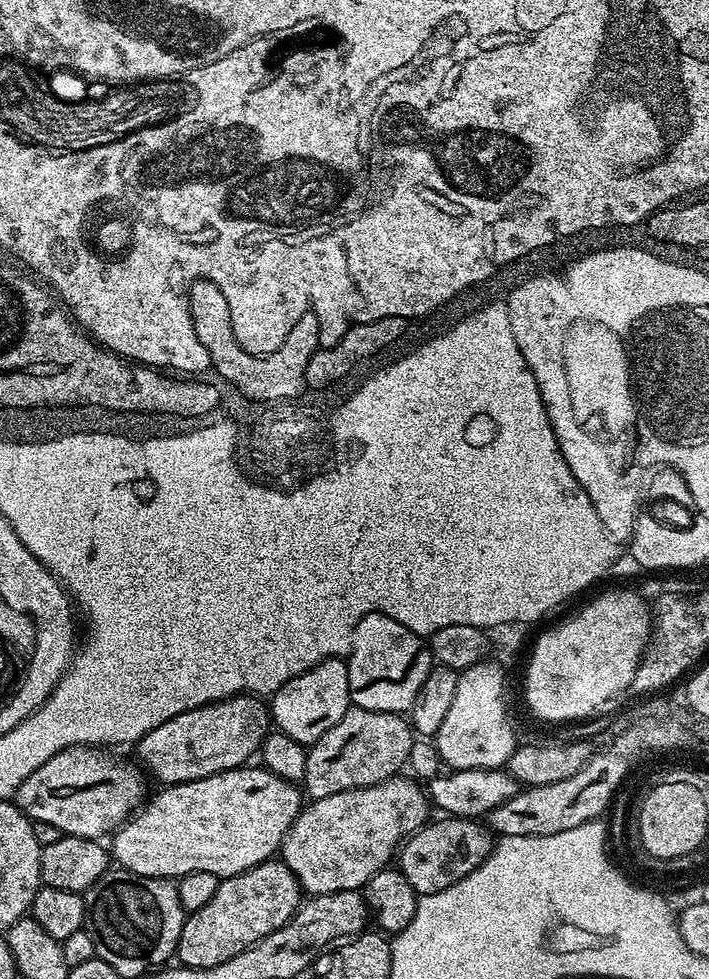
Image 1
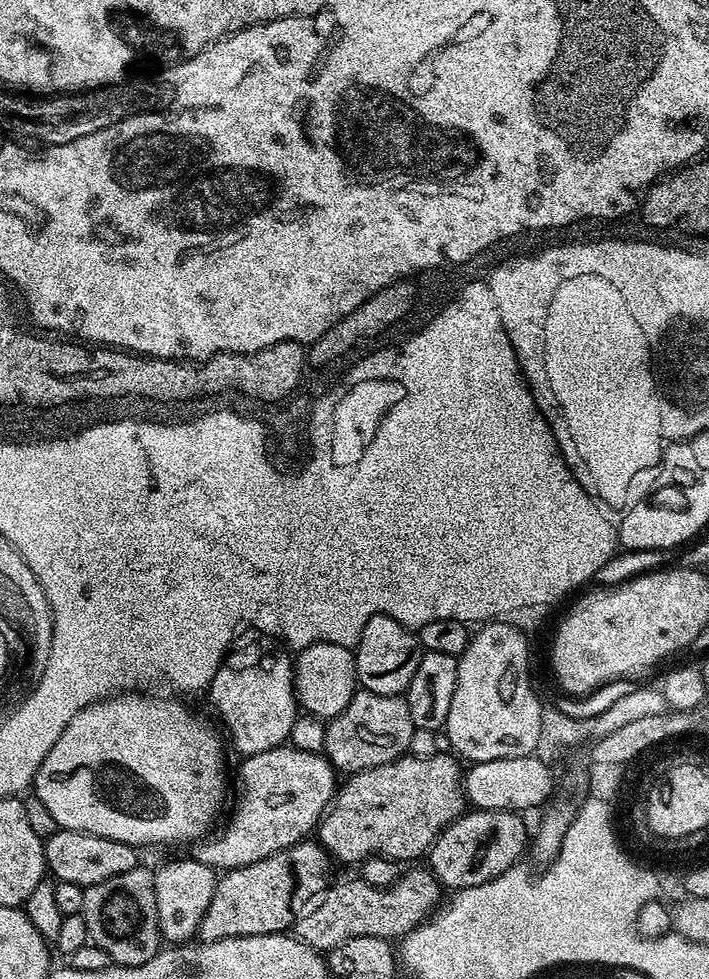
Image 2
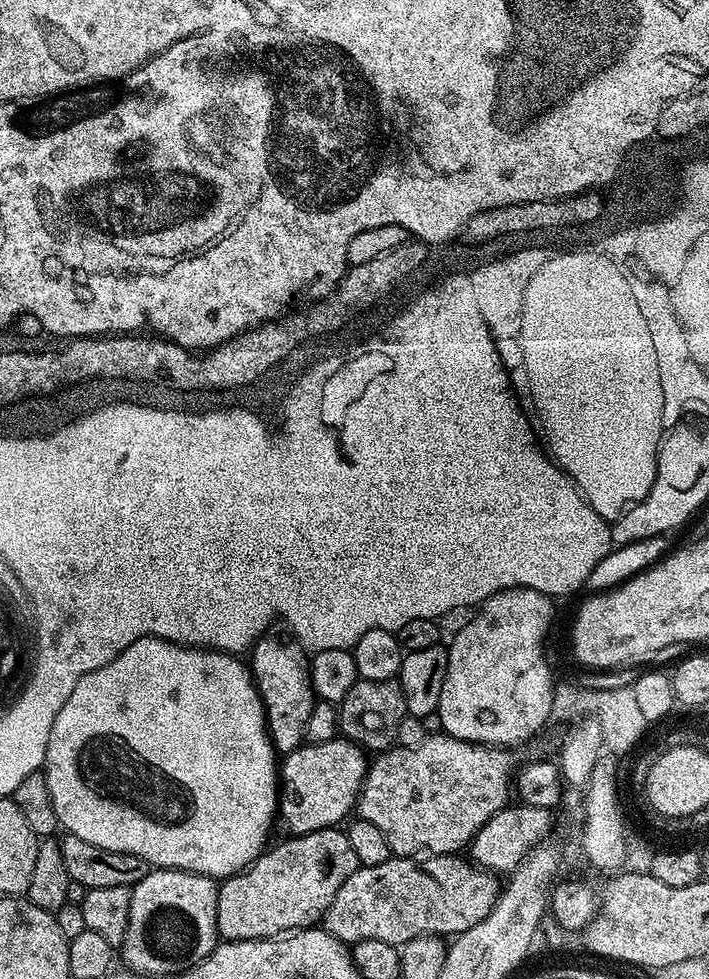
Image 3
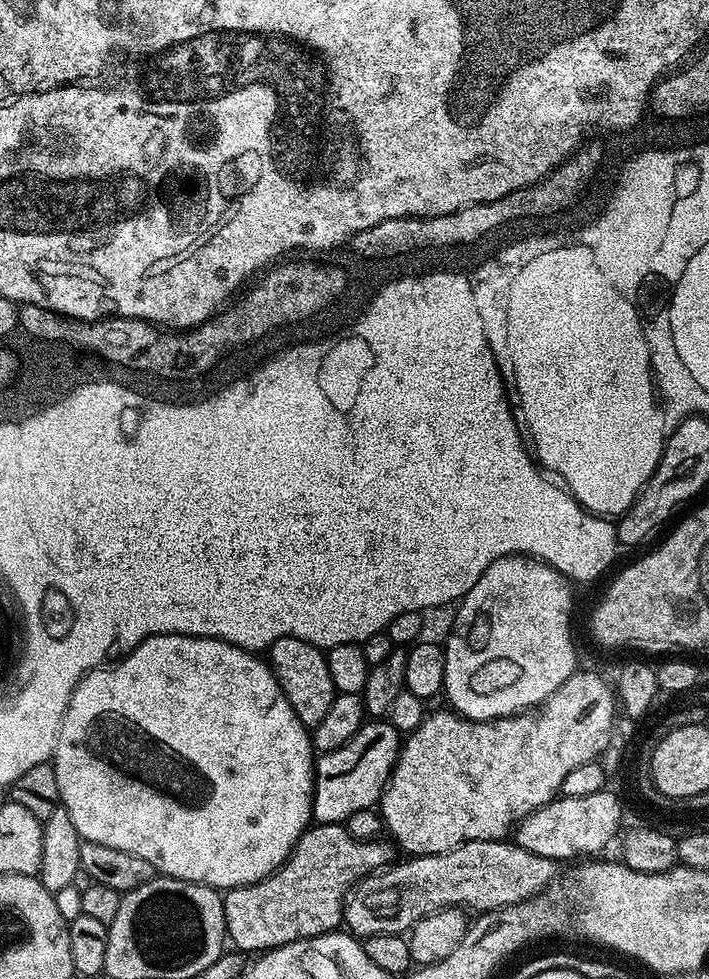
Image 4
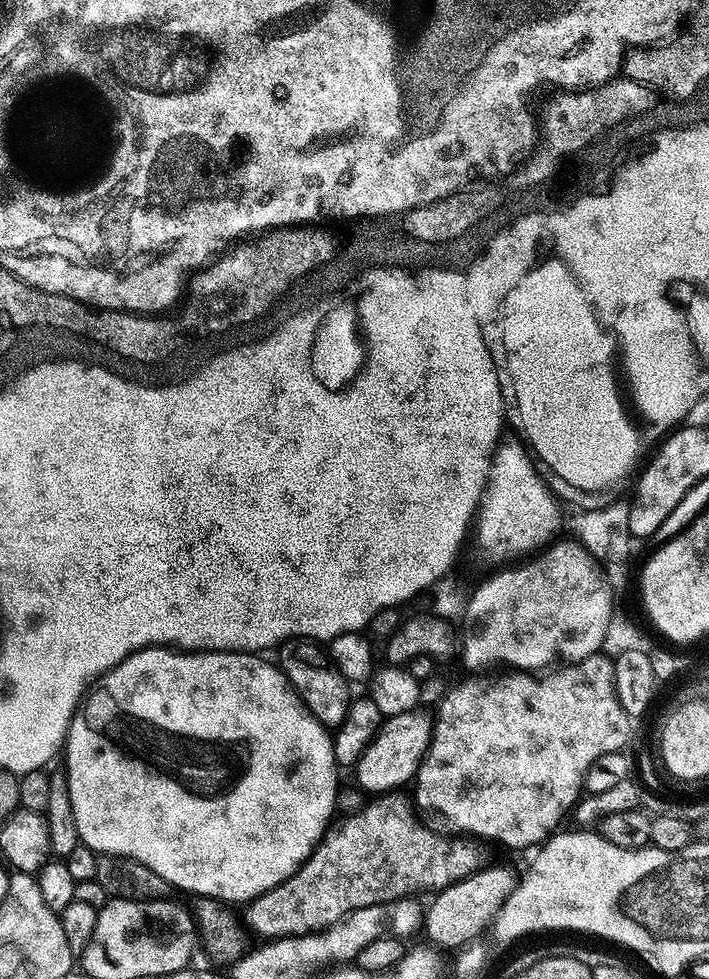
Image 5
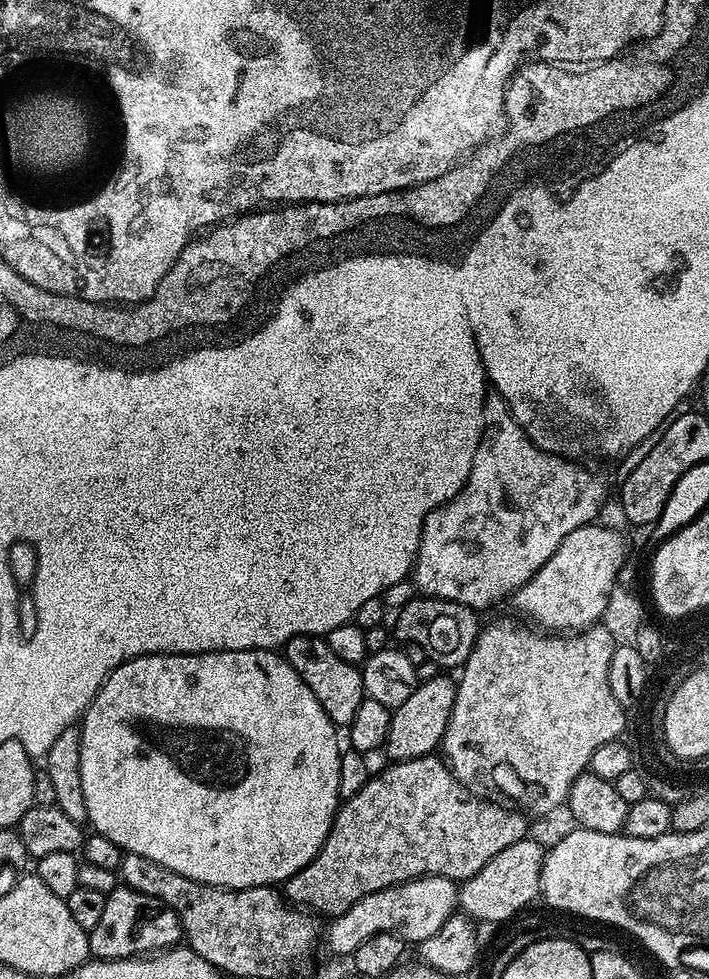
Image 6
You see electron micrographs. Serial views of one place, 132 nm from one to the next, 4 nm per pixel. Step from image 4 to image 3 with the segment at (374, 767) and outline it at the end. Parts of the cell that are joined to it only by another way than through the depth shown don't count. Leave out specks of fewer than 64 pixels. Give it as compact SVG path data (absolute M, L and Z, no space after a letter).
M343 738L321 744L305 742L287 753L278 768L278 820L284 823L285 833L305 836L314 830L335 828L339 820L347 821L348 811L356 807L369 763L365 749Z

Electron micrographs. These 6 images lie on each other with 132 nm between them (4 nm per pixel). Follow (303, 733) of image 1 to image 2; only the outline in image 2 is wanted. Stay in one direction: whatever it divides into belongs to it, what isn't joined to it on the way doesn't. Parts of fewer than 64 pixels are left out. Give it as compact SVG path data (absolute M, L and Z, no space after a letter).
M318 642L299 649L294 656L296 698L299 707L309 716L318 716L327 722L342 714L352 695L358 690L356 654L352 648L334 642Z

